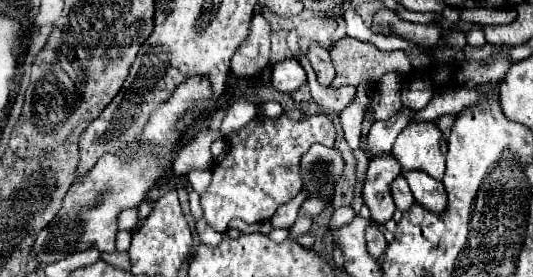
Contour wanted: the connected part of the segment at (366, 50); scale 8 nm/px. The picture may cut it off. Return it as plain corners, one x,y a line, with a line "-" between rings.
351,36
341,38
335,48
331,50
331,60
335,66
335,80
331,82
331,86
339,88
339,86
359,86
359,84
371,84
377,86
379,80
383,78
385,72
395,72
401,78
405,78
405,70
415,70
415,66
411,64
407,52
403,50
379,50
377,46
369,44
369,42
361,42
361,40
347,40

